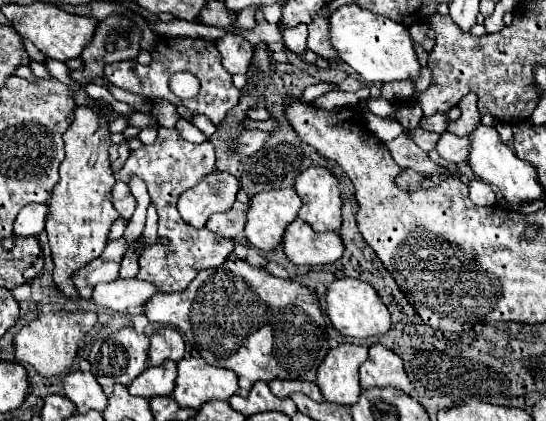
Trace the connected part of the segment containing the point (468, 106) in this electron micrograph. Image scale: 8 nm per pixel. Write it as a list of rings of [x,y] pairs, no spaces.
[[[470,93],[470,95],[462,97],[462,101],[458,103],[458,107],[462,109],[462,115],[460,115],[458,121],[448,123],[448,131],[454,131],[454,133],[460,135],[460,137],[472,133],[476,125],[481,121],[481,115],[478,107],[476,107],[476,103],[478,103],[476,93]]]

